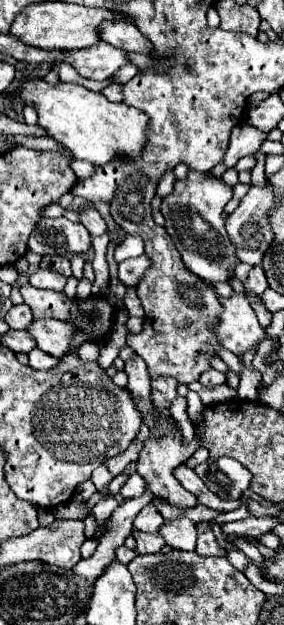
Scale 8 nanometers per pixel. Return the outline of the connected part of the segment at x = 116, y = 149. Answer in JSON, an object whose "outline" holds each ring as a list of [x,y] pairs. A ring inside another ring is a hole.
{"outline":[[[31,79],[23,85],[21,97],[25,103],[33,103],[39,111],[39,125],[49,131],[53,139],[63,143],[75,159],[85,159],[93,163],[95,167],[103,167],[115,159],[125,159],[125,161],[137,161],[143,155],[143,149],[147,147],[147,129],[149,129],[149,115],[129,107],[125,103],[111,103],[105,99],[101,93],[89,91],[81,85],[75,83],[59,83],[59,85],[49,85],[43,79]]]}

